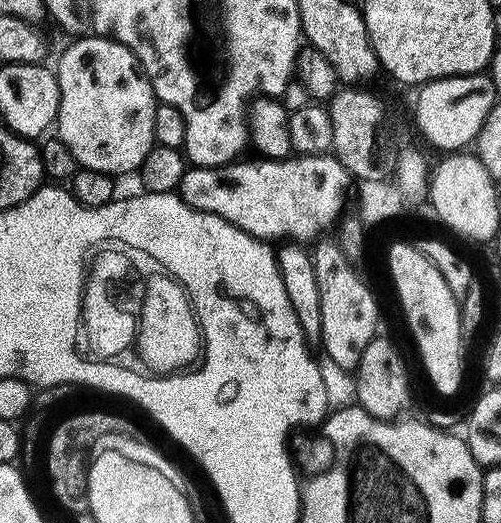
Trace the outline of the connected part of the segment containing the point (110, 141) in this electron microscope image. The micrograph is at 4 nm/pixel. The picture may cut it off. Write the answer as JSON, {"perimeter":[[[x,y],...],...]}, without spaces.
{"perimeter":[[[86,35],[72,42],[73,46],[55,65],[55,72],[61,88],[61,114],[55,126],[59,139],[71,147],[71,155],[80,163],[81,168],[100,173],[135,174],[142,168],[144,161],[158,144],[156,135],[156,115],[159,102],[153,93],[153,84],[145,76],[137,56],[118,41],[107,37]]]}

